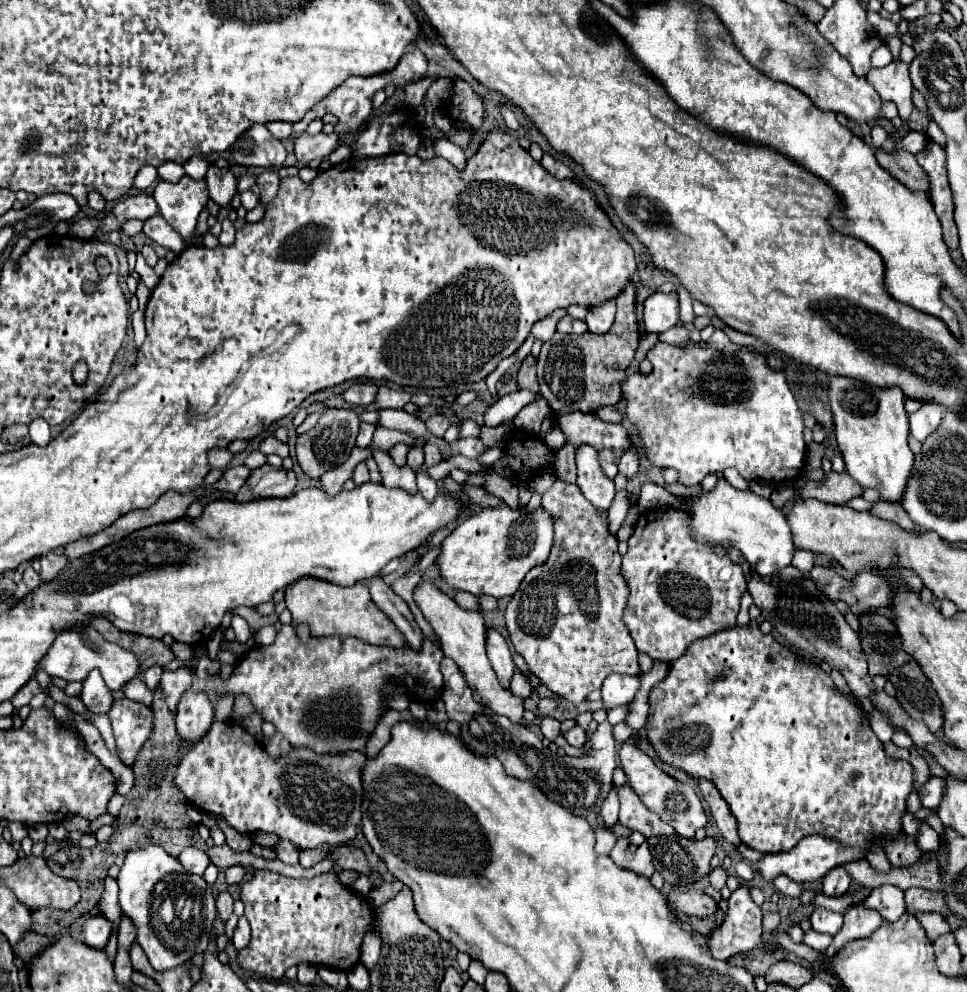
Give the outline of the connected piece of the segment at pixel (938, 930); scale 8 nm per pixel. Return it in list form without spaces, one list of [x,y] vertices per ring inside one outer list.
[[[918,912],[916,918],[920,920],[922,928],[926,930],[926,936],[934,942],[936,936],[942,936],[942,934],[948,934],[950,932],[950,926],[948,922],[938,914],[938,912]]]

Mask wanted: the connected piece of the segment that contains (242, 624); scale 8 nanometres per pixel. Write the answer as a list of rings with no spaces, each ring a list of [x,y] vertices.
[[[234,616],[232,618],[232,628],[236,632],[236,640],[238,642],[246,642],[250,636],[252,636],[252,630],[248,626],[248,622],[242,618],[242,616]]]

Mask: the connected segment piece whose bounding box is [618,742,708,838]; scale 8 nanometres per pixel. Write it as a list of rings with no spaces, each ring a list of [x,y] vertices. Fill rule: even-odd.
[[[628,742],[622,744],[622,748],[618,750],[618,756],[620,756],[620,766],[624,768],[624,772],[628,776],[628,784],[636,790],[636,794],[646,804],[646,808],[656,812],[666,824],[674,826],[680,836],[692,838],[698,828],[704,828],[708,824],[706,812],[704,812],[702,802],[698,800],[698,794],[692,788],[692,784],[676,780],[670,774],[666,774],[664,770],[660,770],[656,766],[656,762],[648,754],[644,754],[640,748],[636,748],[634,744],[628,744]]]

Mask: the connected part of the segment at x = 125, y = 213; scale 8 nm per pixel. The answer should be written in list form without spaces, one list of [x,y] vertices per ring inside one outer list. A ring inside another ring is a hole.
[[[138,194],[138,196],[126,196],[124,200],[116,202],[112,212],[116,214],[118,222],[123,225],[126,220],[132,220],[132,218],[144,222],[150,216],[154,216],[158,212],[158,208],[156,208],[156,202],[152,196]]]

